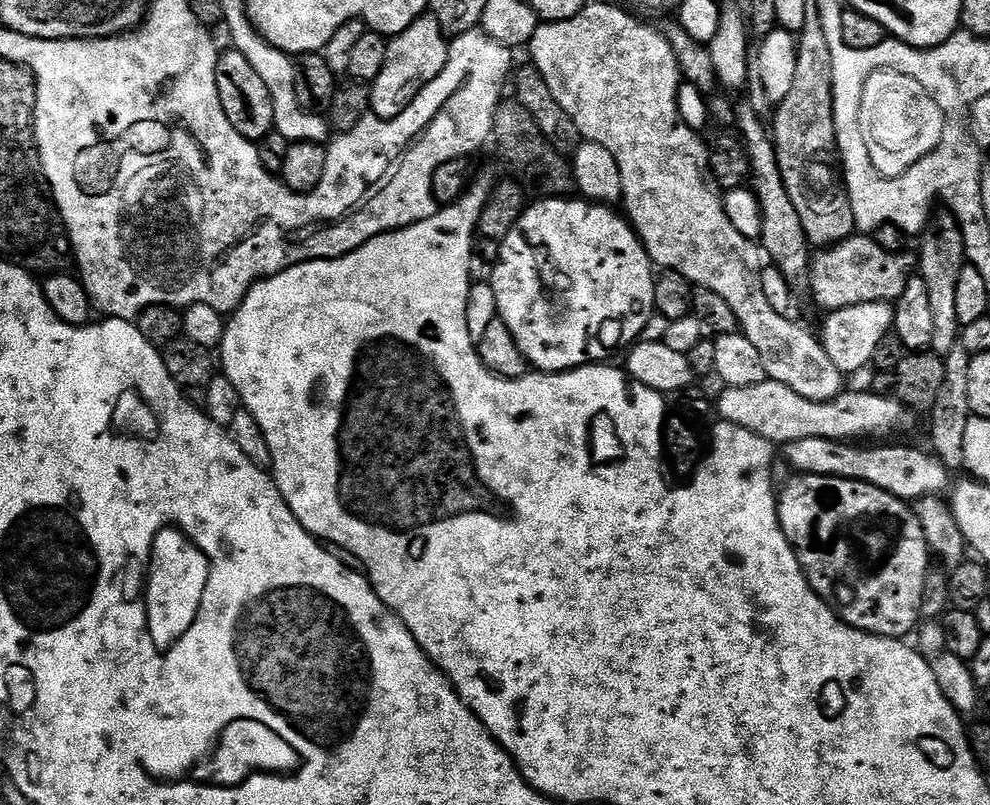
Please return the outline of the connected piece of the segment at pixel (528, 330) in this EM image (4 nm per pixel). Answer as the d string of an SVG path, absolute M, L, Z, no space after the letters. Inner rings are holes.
M584 198L537 201L533 208L525 207L516 225L499 241L500 257L490 277L496 315L506 322L514 342L518 342L518 350L522 350L533 369L549 374L571 372L586 364L607 361L620 343L628 346L641 339L643 328L654 313L656 281L652 259L635 228L619 211Z

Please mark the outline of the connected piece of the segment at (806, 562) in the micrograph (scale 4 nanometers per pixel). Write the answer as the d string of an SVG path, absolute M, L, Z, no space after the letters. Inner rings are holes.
M796 474L784 488L778 492L776 514L780 517L780 528L788 540L788 545L796 549L796 557L800 560L800 568L804 571L804 577L810 582L810 586L822 600L825 600L829 608L848 624L851 628L857 628L868 632L871 636L891 636L904 638L917 627L920 615L920 603L924 597L924 584L930 580L928 574L928 558L930 551L924 542L924 536L920 530L918 518L913 509L903 500L876 486L870 486L861 480L847 480L841 476L817 476L815 474Z

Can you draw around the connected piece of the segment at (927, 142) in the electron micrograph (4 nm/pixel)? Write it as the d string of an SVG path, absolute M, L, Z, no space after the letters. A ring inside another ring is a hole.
M887 71L871 72L869 76L864 78L862 96L858 106L858 130L868 155L868 163L881 176L891 178L908 172L916 161L939 146L944 139L945 127L944 112L938 106L938 102L934 102L934 98L930 98L930 94L922 86L922 82L914 82L912 78L903 74Z

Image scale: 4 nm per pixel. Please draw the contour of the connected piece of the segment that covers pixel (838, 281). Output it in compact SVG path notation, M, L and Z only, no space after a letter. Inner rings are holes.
M853 234L840 244L817 251L809 265L808 283L817 306L824 312L866 302L893 303L905 292L905 284L917 267L917 257L906 250L882 250L866 234Z

